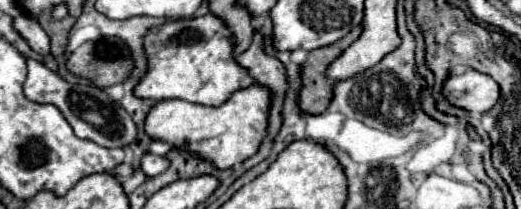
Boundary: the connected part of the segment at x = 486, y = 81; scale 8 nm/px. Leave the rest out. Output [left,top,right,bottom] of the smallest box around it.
[442,70,500,114]

